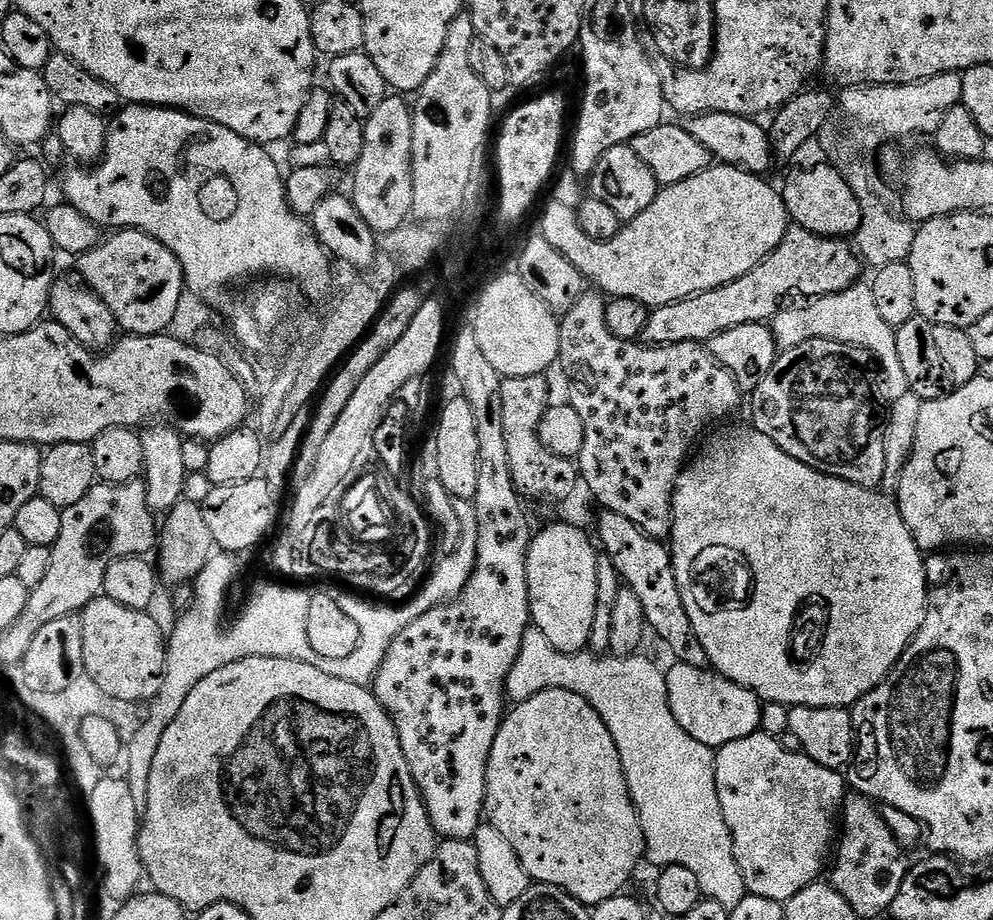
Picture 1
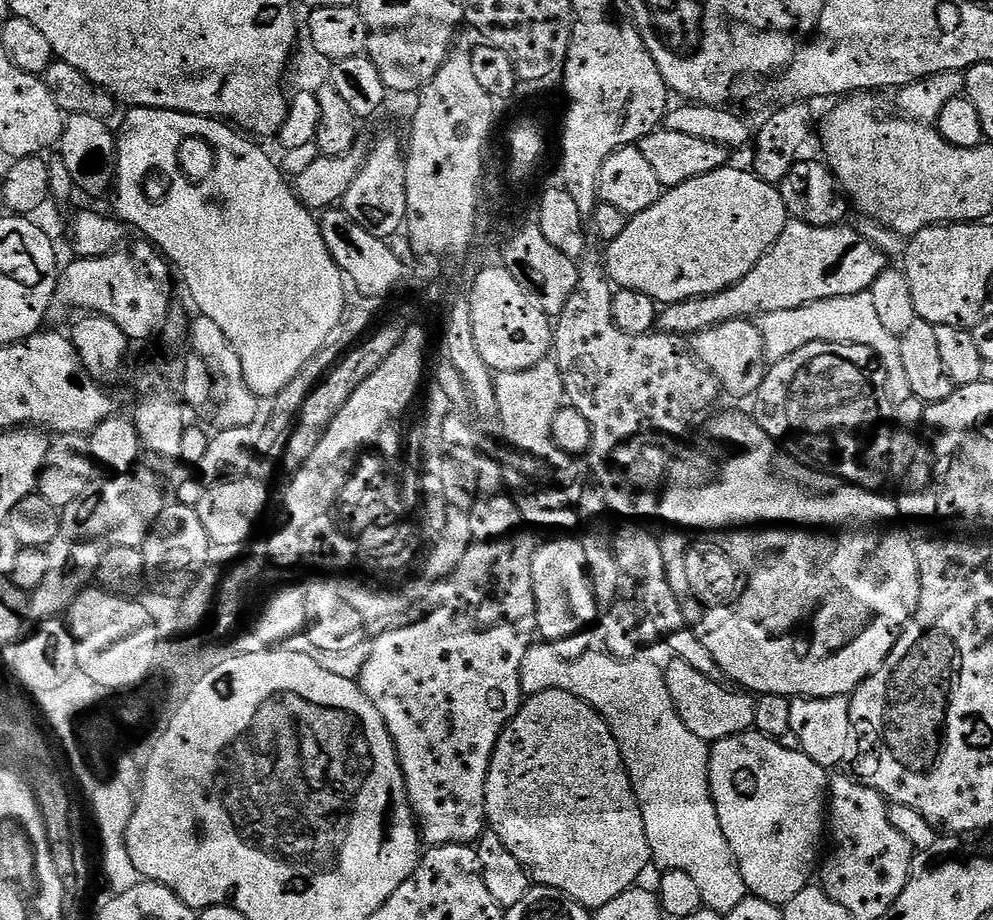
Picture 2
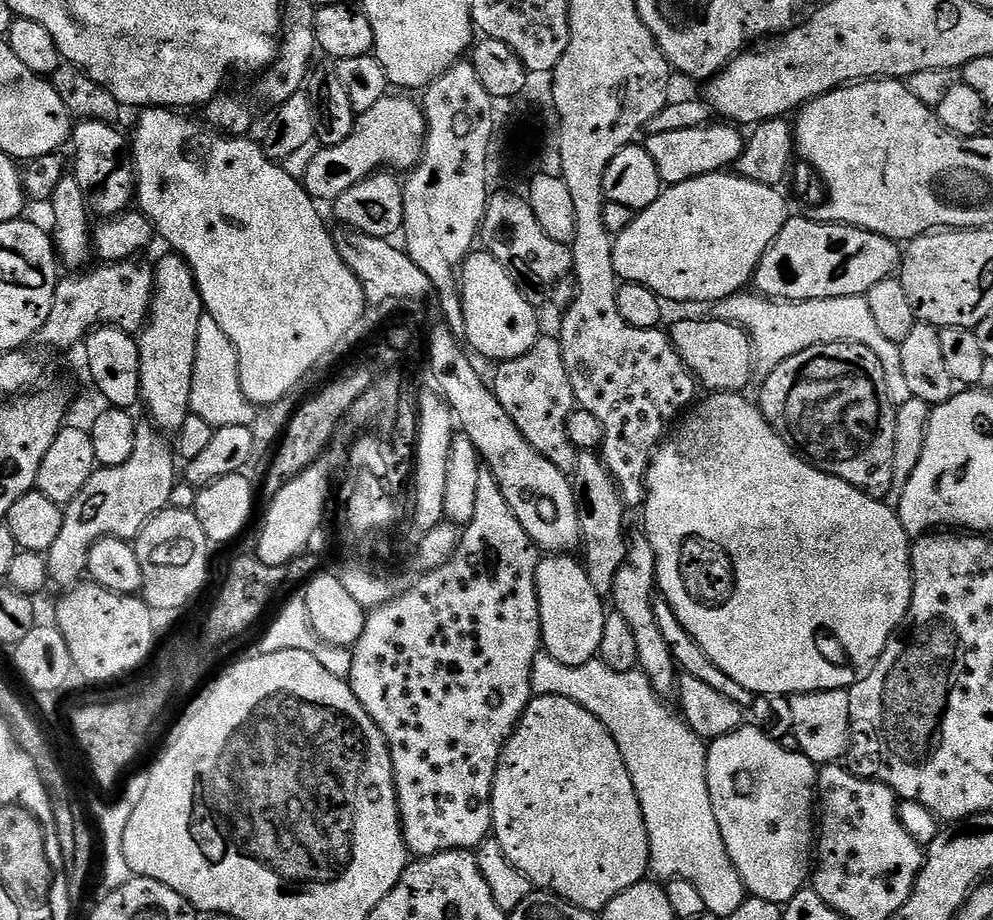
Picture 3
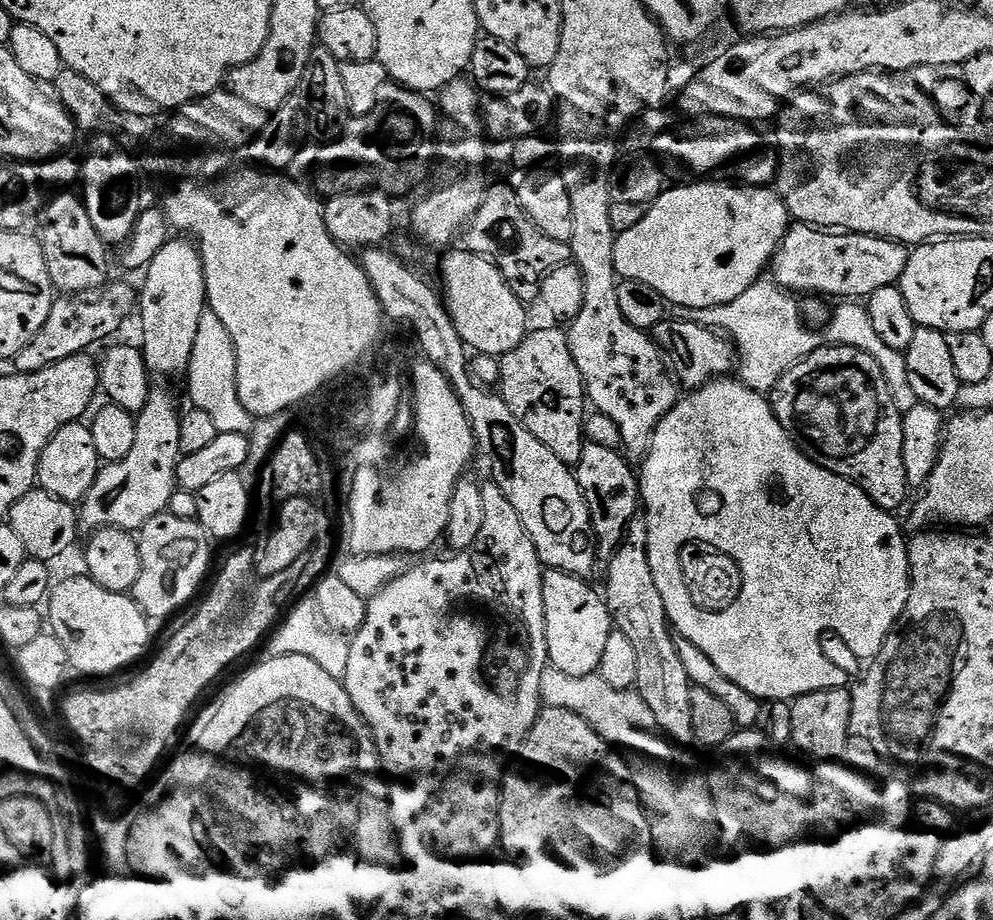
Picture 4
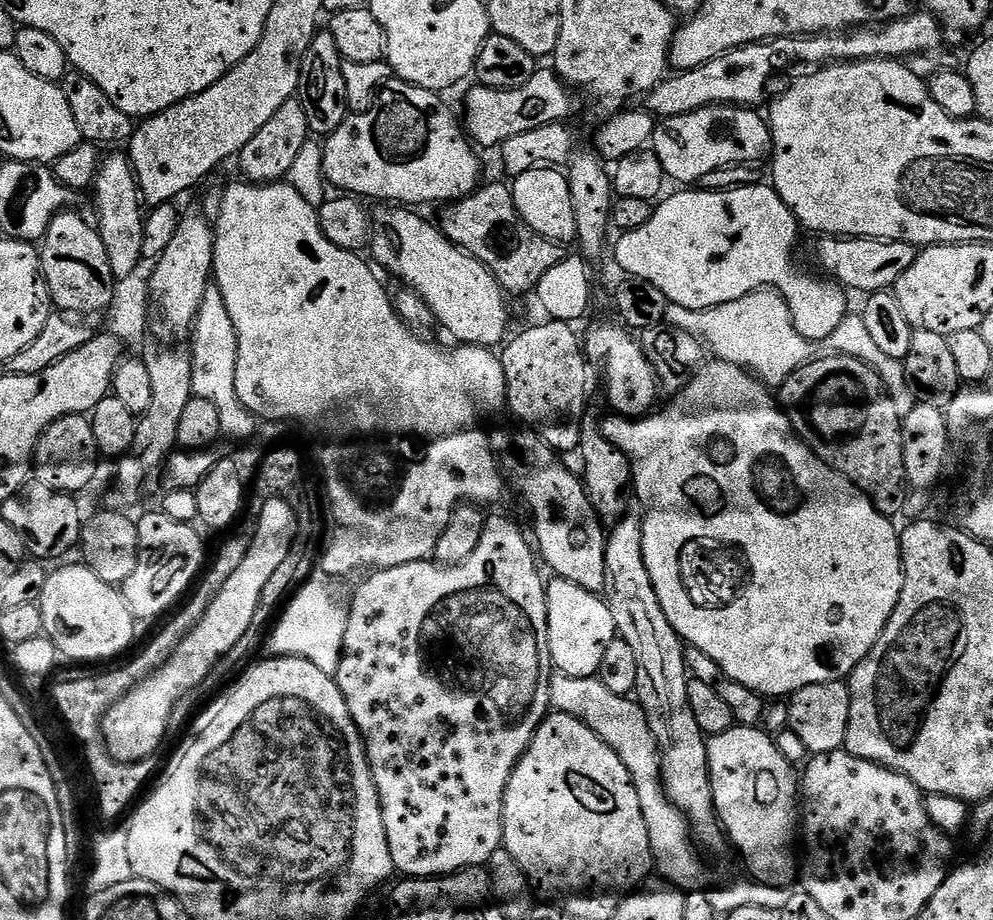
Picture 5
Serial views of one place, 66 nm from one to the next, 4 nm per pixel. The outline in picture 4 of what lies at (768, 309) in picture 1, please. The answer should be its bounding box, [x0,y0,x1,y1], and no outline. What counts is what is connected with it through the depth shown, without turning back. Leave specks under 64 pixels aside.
[770,222,909,298]

